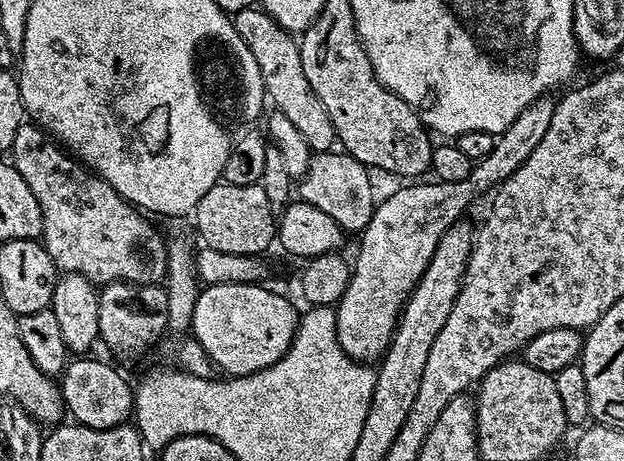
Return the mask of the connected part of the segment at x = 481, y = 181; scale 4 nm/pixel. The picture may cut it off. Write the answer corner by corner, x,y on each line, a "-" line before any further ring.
551,96
533,100
533,104
529,104
529,108
525,108
525,112
521,112
521,116
517,116
517,120
496,137
493,152
489,152
485,160
472,165
465,180
419,180
414,184
404,184
399,192
376,205
369,224
361,231
360,238
363,239
353,257
349,288
345,288
345,296
341,296
335,307
337,340
354,362
375,364
386,354
403,305
421,280
437,248
437,240
441,240
444,232
466,215
463,213
474,204
478,194
494,191
505,179
513,176
525,160
529,160
533,148
537,148
545,137
549,120
553,120
555,103
556,99

